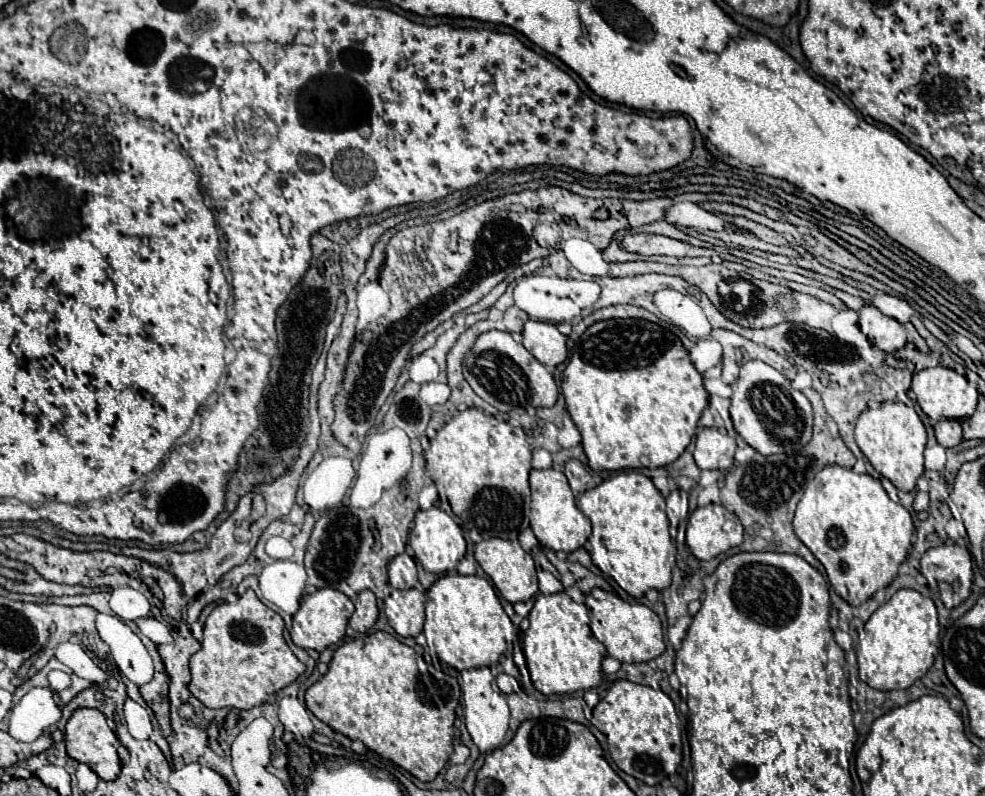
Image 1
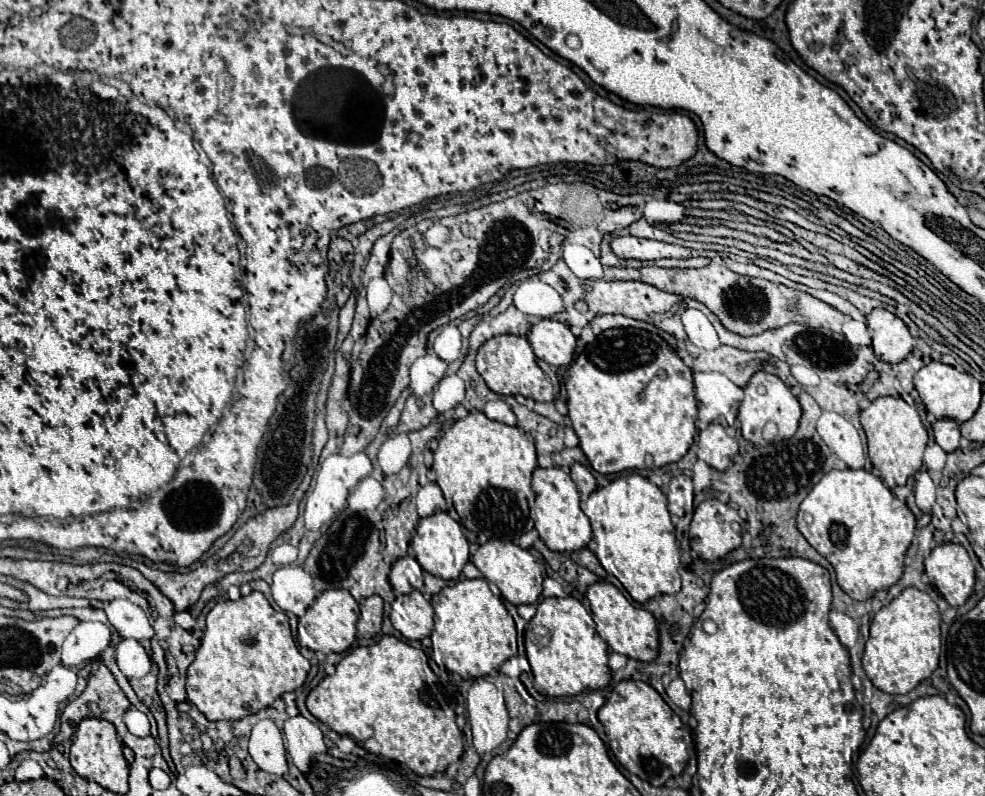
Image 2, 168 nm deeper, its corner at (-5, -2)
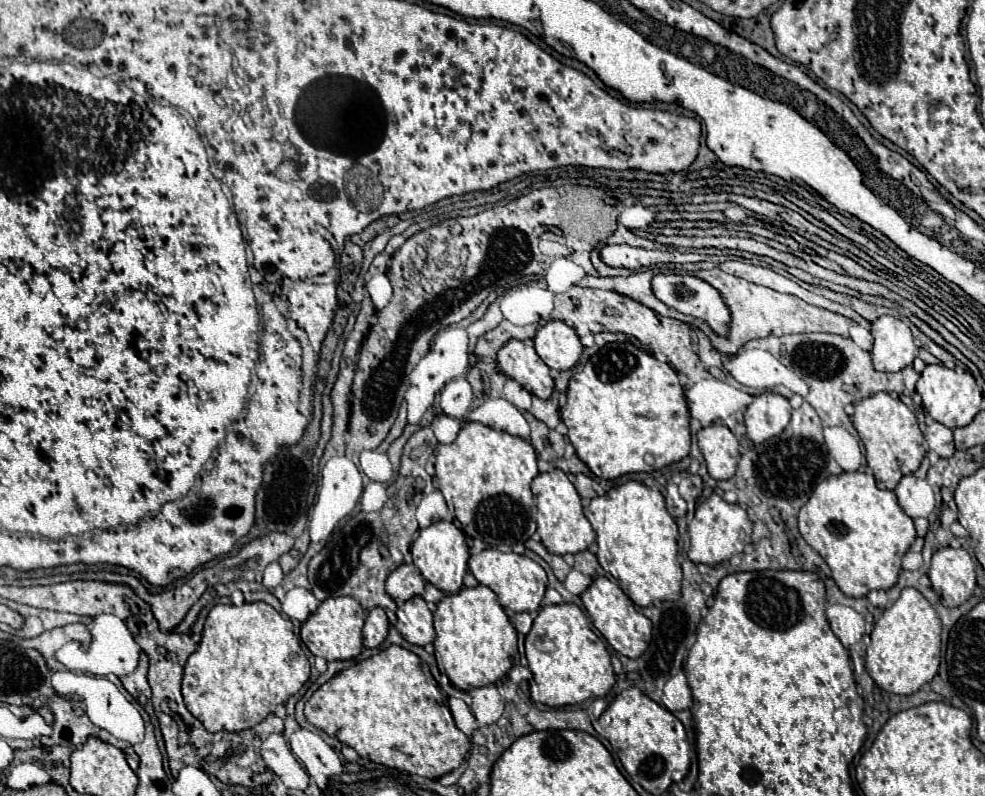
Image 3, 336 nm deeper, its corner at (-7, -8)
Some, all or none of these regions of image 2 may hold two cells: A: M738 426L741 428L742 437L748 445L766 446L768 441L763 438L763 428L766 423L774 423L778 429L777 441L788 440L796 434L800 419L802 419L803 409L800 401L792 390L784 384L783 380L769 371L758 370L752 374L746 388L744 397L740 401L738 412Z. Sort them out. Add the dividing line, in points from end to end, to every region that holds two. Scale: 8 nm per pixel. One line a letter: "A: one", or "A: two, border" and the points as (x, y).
A: one

